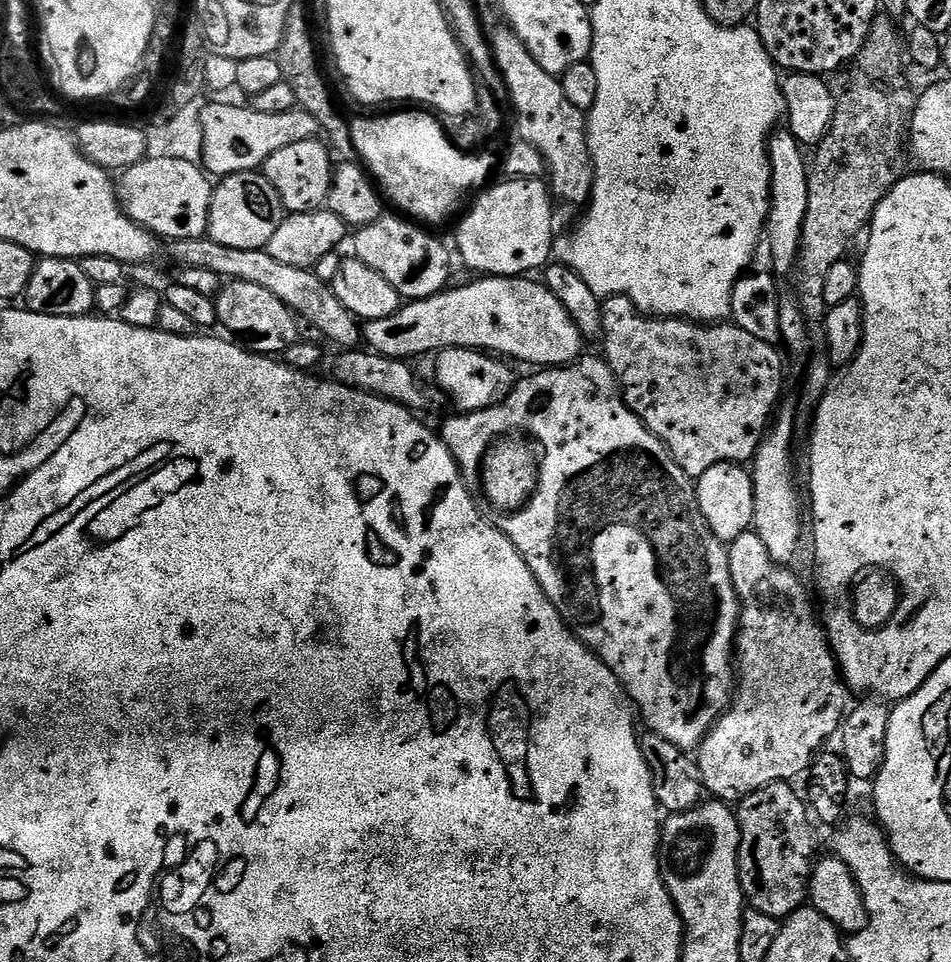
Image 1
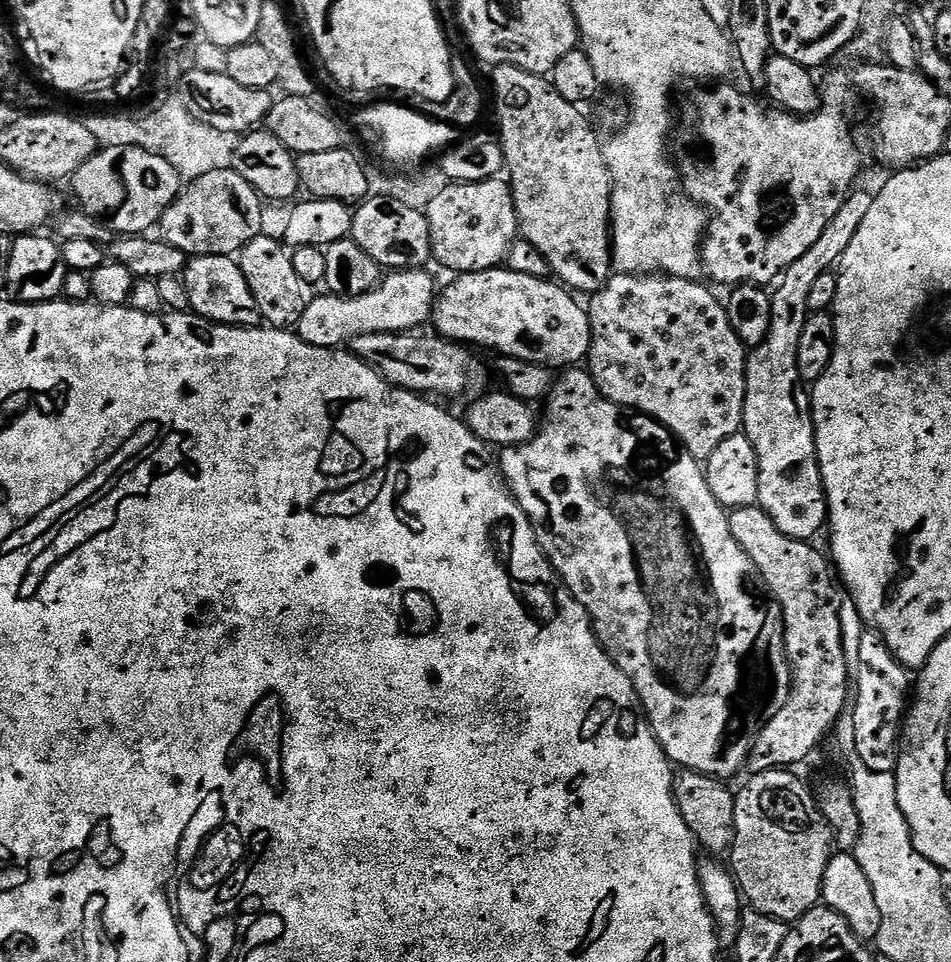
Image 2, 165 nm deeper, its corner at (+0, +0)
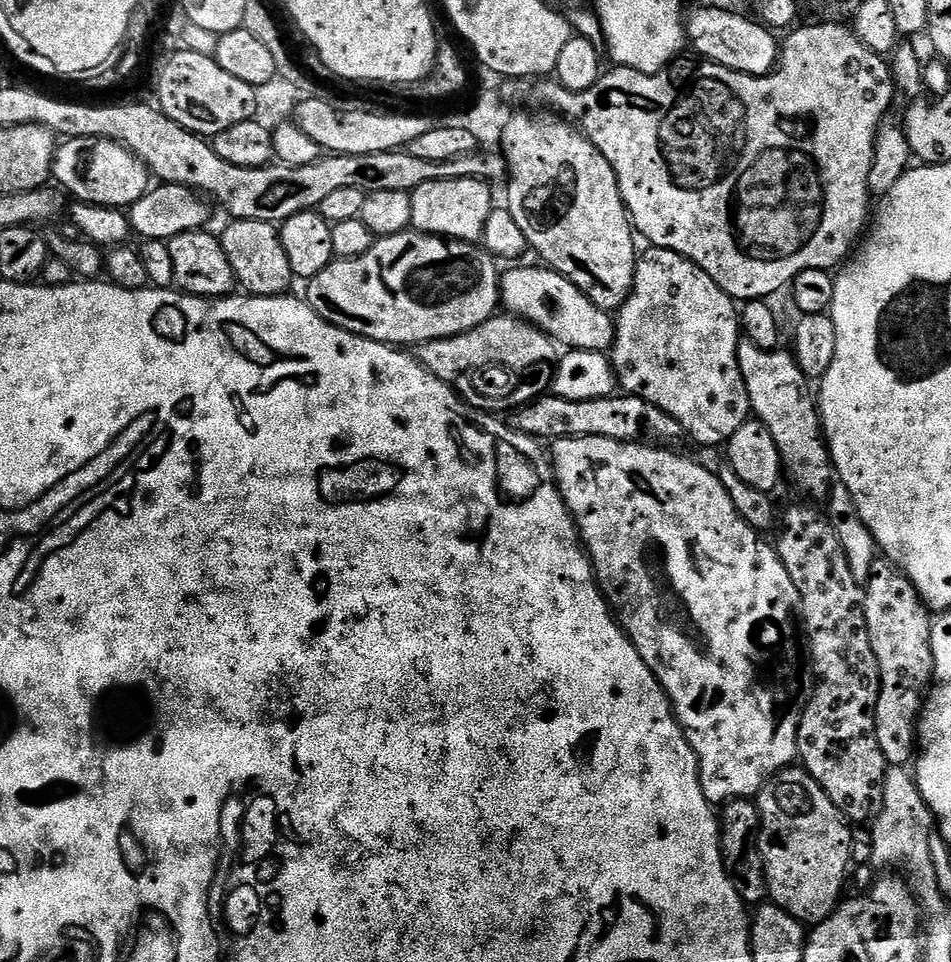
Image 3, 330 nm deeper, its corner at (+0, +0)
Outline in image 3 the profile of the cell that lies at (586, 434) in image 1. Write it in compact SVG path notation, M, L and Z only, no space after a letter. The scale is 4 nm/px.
M566 438L551 441L550 444L556 485L560 488L566 506L572 511L584 550L592 561L600 591L604 593L609 608L618 614L618 623L638 650L642 662L650 666L663 686L664 693L668 695L672 710L676 713L676 721L683 728L684 737L690 742L696 761L700 764L702 794L706 794L712 805L723 806L733 800L755 797L771 776L789 767L797 759L796 739L802 708L799 703L792 703L796 700L796 667L800 664L800 648L802 652L802 644L798 639L800 595L775 547L769 541L767 544L765 537L751 528L734 510L734 502L730 502L730 494L726 494L719 475L703 468L698 461L679 456L678 453L676 450L653 448L651 444L627 444L610 438Z

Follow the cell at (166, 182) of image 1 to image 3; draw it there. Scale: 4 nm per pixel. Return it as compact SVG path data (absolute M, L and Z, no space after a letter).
M106 138L65 139L56 149L52 175L61 189L69 197L73 196L73 201L103 208L128 210L150 189L147 166L117 140Z

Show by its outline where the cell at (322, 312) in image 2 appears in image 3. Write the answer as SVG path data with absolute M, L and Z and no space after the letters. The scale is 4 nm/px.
M409 230L399 232L393 236L379 237L373 243L372 248L366 250L366 254L362 254L358 258L333 259L332 263L326 266L320 274L307 281L306 288L308 288L308 293L306 293L306 299L309 306L316 313L322 318L326 318L326 322L330 322L350 334L361 336L367 340L373 340L379 344L391 344L393 346L408 346L404 344L409 344L409 346L415 346L425 344L431 340L437 340L438 338L457 336L497 315L498 305L500 304L500 278L502 272L501 269L498 270L496 267L498 267L497 261L490 253L485 252L483 247L477 246L475 243L467 240L446 240L442 236L428 236L424 232Z

